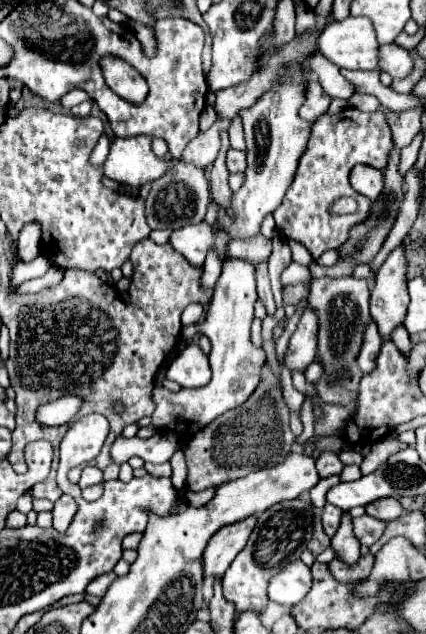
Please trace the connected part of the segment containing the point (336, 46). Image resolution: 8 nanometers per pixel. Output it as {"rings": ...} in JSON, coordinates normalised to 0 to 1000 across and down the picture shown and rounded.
{"rings":[[[817,25],[812,32],[798,35],[770,35],[765,44],[746,57],[746,79],[761,91],[770,91],[779,101],[793,107],[812,110],[883,110],[883,79],[887,79],[887,63],[883,50],[873,44],[873,35],[864,28],[831,28]]]}

